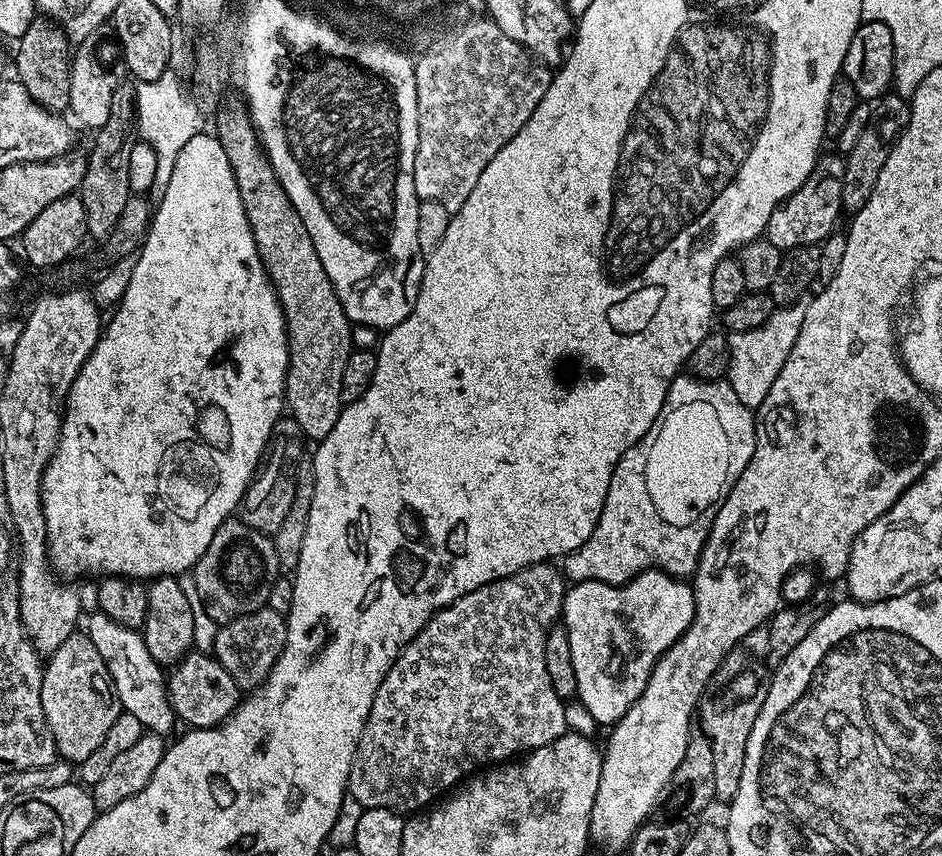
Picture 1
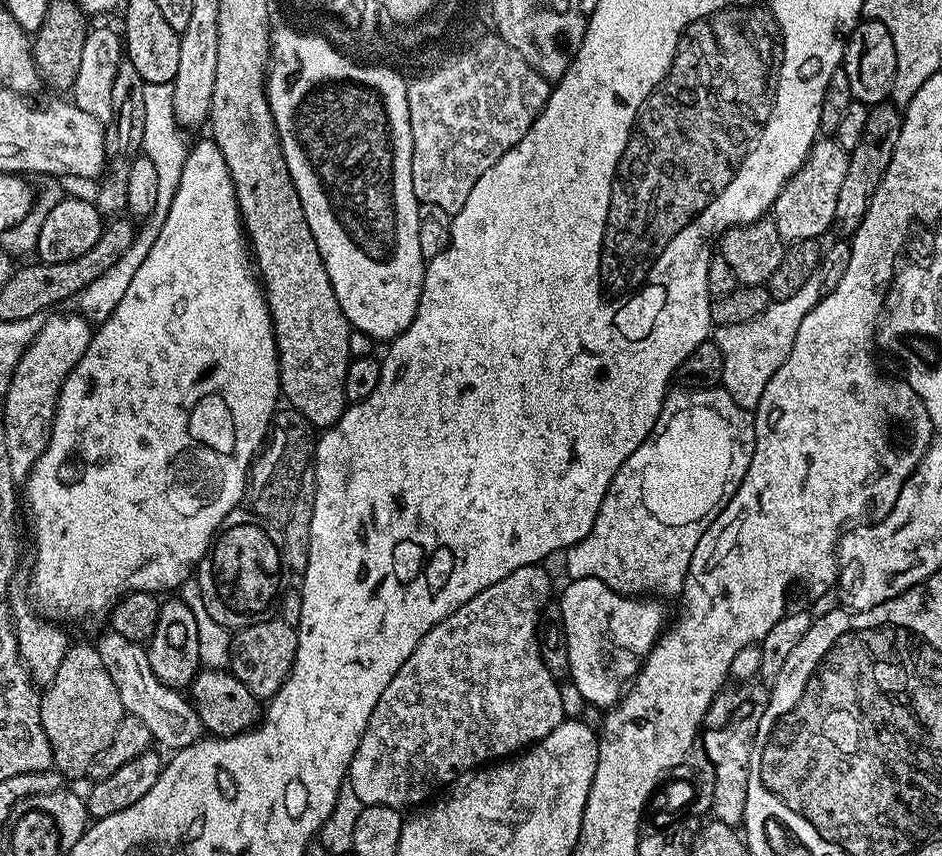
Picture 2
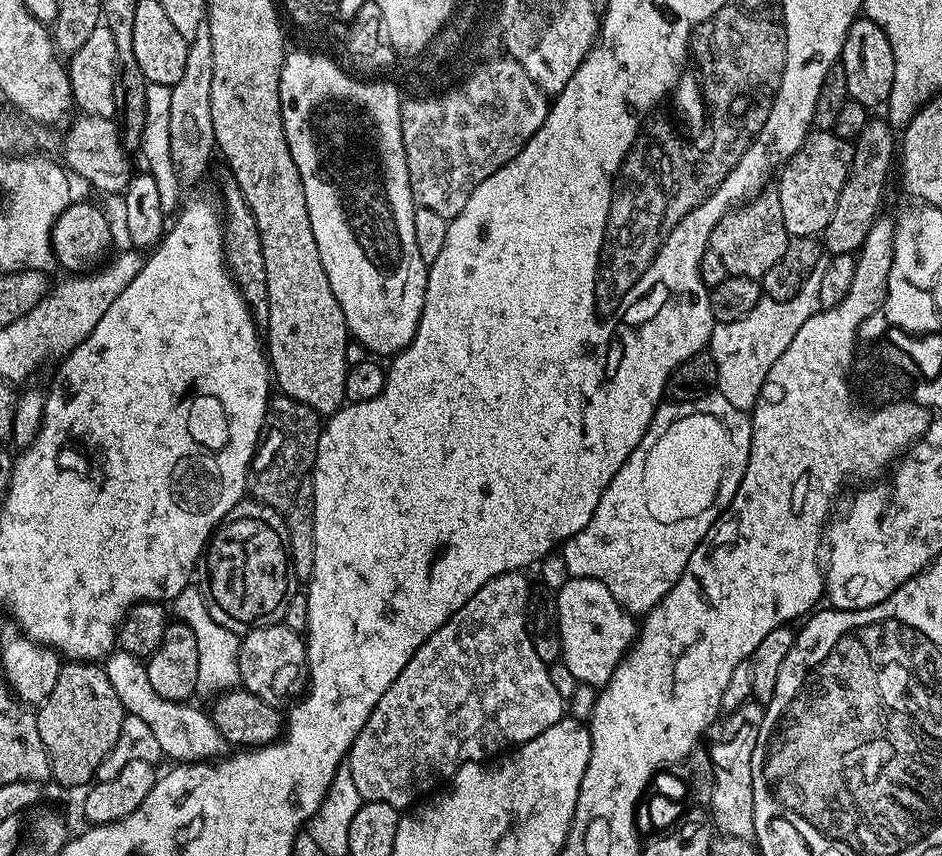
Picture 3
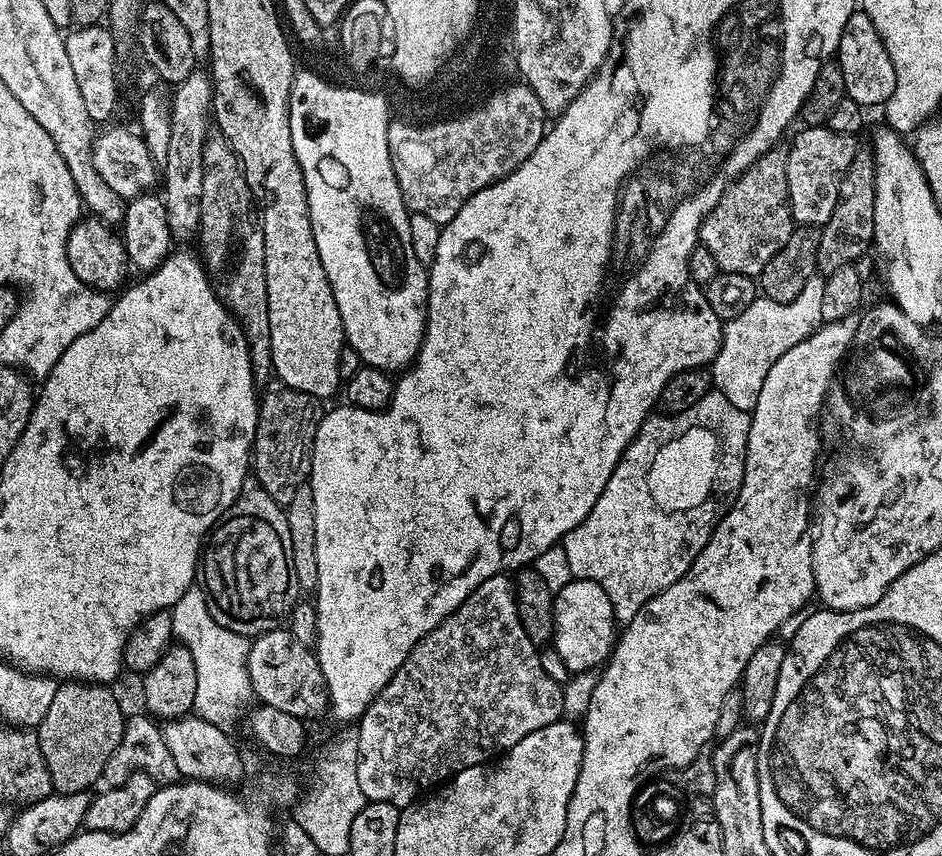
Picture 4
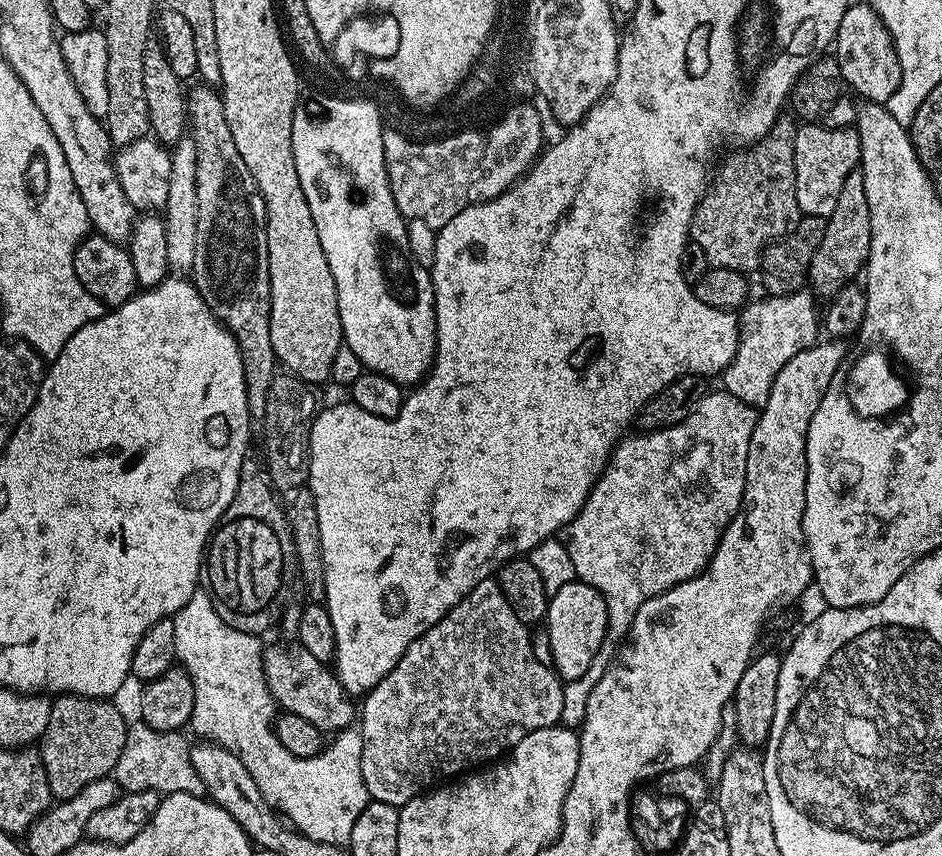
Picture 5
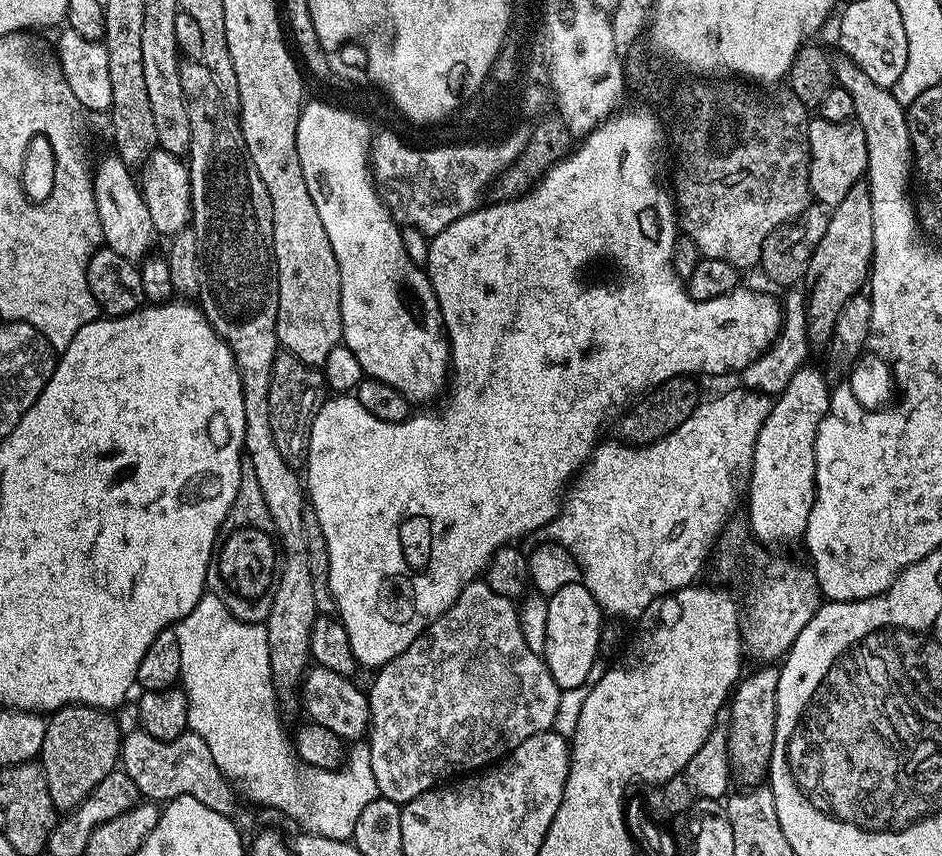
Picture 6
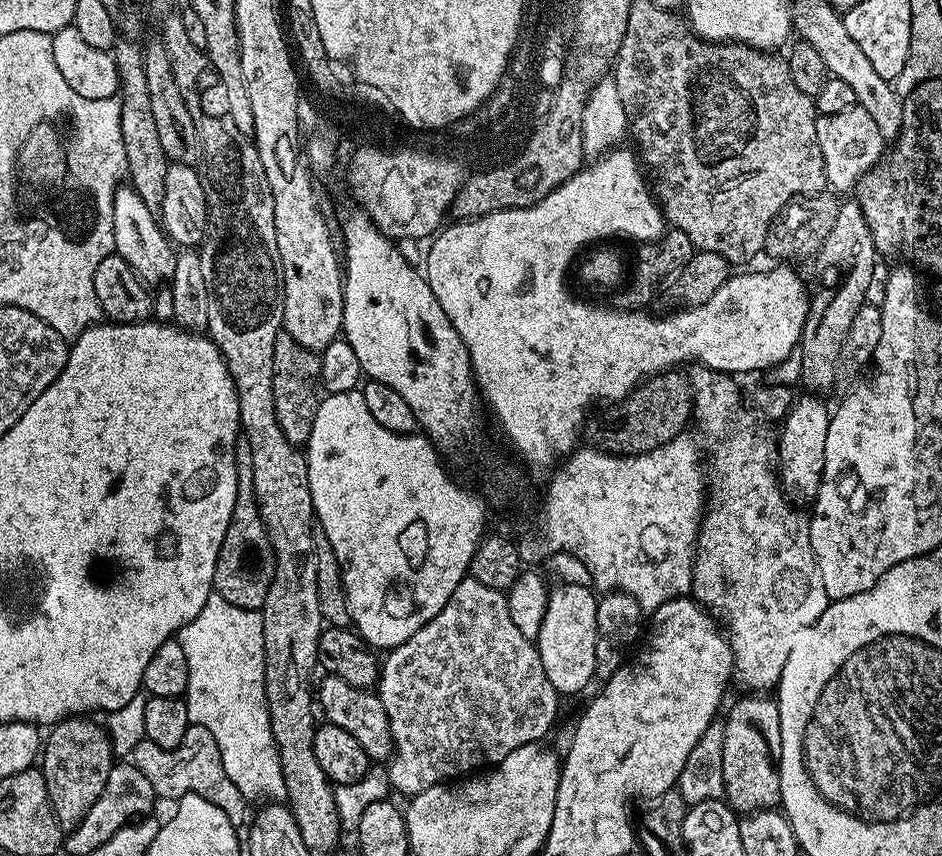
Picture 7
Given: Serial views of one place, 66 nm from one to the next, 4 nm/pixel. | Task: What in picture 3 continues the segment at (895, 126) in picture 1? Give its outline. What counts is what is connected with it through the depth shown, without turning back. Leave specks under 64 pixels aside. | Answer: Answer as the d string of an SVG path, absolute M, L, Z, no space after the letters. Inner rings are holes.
M870 118L862 134L854 142L852 161L842 194L838 194L838 206L830 214L830 222L824 227L822 244L832 256L838 254L856 254L864 244L870 226L881 215L880 203L884 200L884 183L888 180L888 171L893 171L894 157L898 152L898 136L887 119Z

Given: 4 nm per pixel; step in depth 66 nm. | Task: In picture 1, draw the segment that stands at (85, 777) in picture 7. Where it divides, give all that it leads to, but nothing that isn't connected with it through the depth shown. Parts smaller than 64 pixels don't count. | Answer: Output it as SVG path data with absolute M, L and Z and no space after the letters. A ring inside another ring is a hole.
M77 630L52 652L44 664L44 677L42 678L42 714L46 714L46 722L50 726L50 734L54 734L56 750L61 761L73 766L79 766L106 738L110 726L120 717L120 706L116 687L112 684L110 670L106 670L106 662L102 662L102 654L90 642L87 631Z

